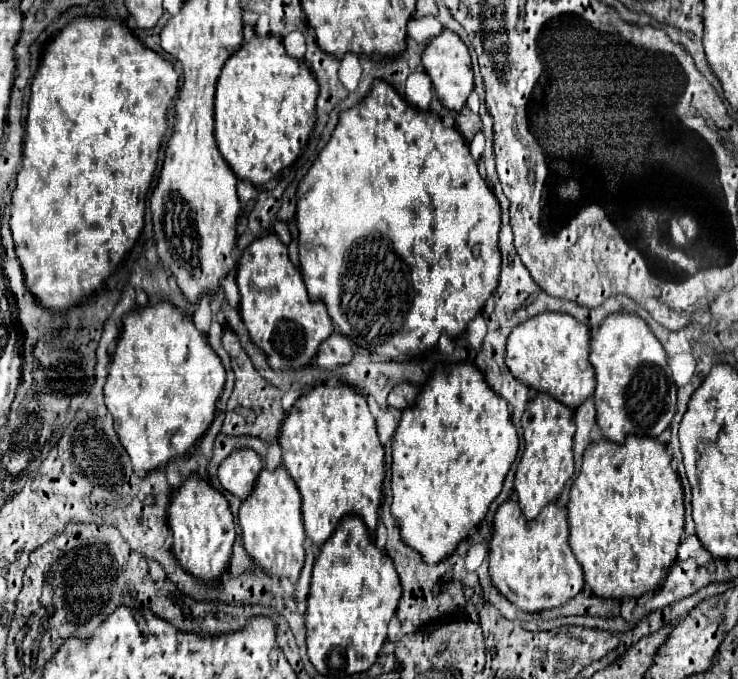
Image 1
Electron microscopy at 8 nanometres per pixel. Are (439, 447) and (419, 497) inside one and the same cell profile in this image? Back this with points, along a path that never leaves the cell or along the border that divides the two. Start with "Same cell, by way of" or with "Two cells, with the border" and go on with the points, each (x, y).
Same cell, by way of (417, 476)

